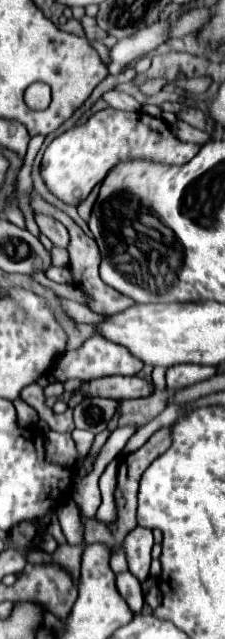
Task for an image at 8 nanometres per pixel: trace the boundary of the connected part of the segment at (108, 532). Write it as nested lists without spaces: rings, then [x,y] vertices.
[[[155,432],[139,450],[127,454],[117,470],[117,490],[115,490],[115,500],[117,500],[117,510],[119,510],[119,518],[113,526],[105,526],[101,522],[97,522],[95,518],[87,518],[85,520],[85,542],[93,544],[93,542],[105,542],[107,546],[117,546],[131,530],[137,528],[137,490],[139,490],[139,480],[141,474],[149,468],[149,464],[161,456],[165,450],[169,448],[169,436],[165,432]]]

